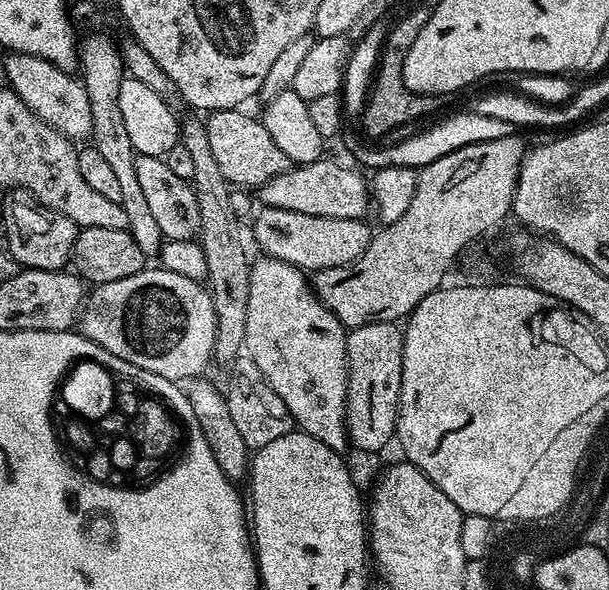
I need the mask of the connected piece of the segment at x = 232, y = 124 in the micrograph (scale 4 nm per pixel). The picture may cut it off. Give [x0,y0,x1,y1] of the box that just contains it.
[205,108,292,190]

